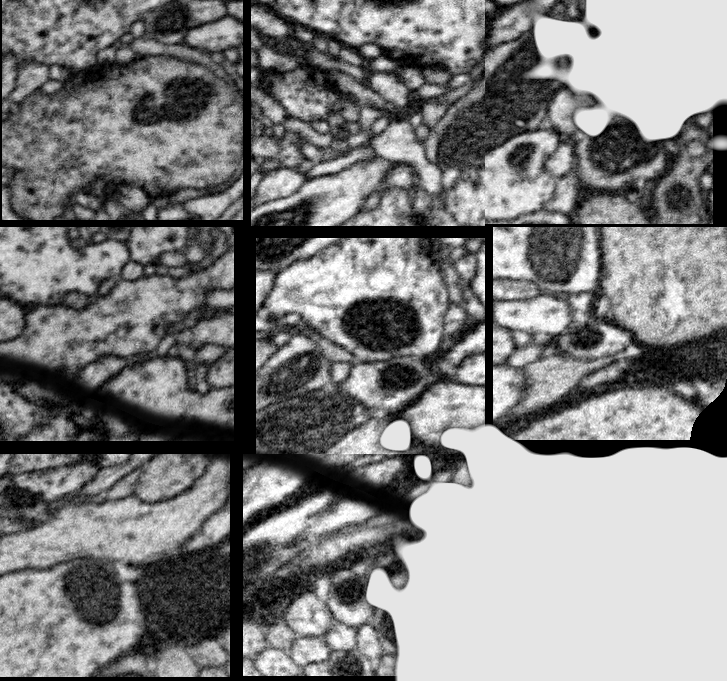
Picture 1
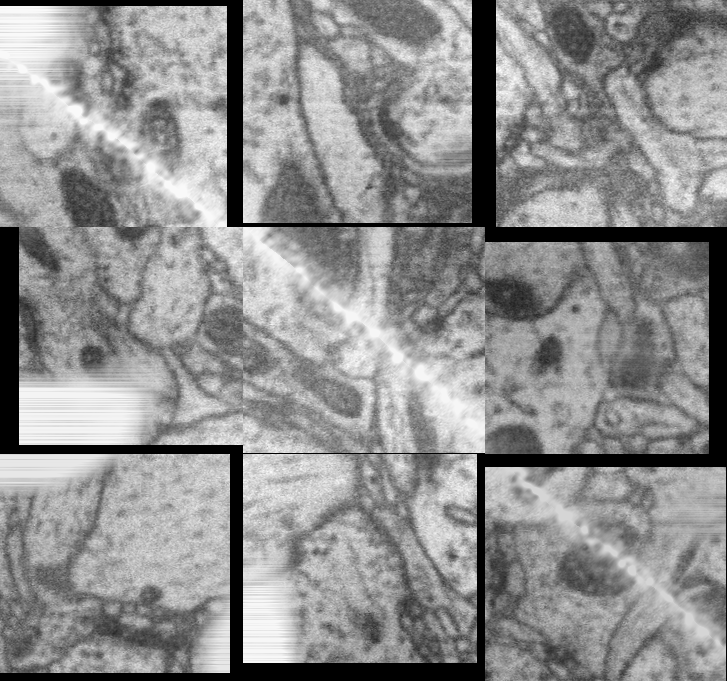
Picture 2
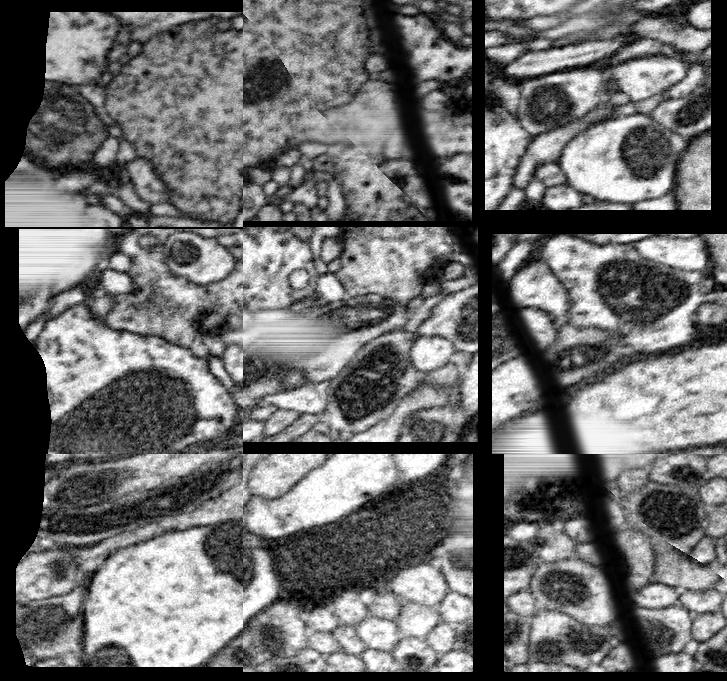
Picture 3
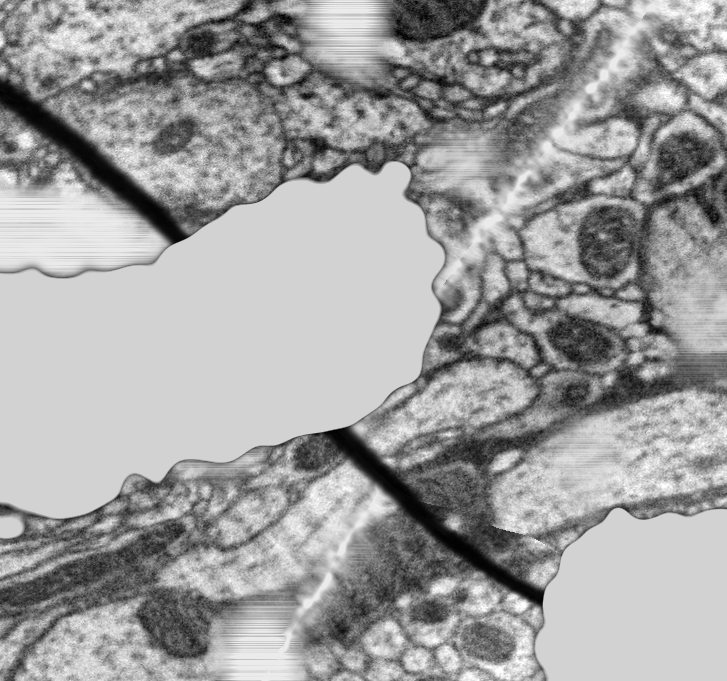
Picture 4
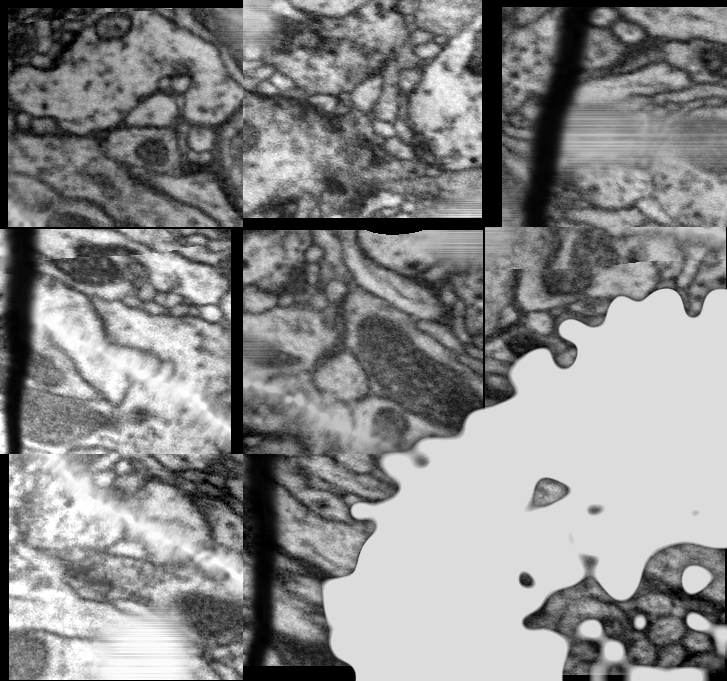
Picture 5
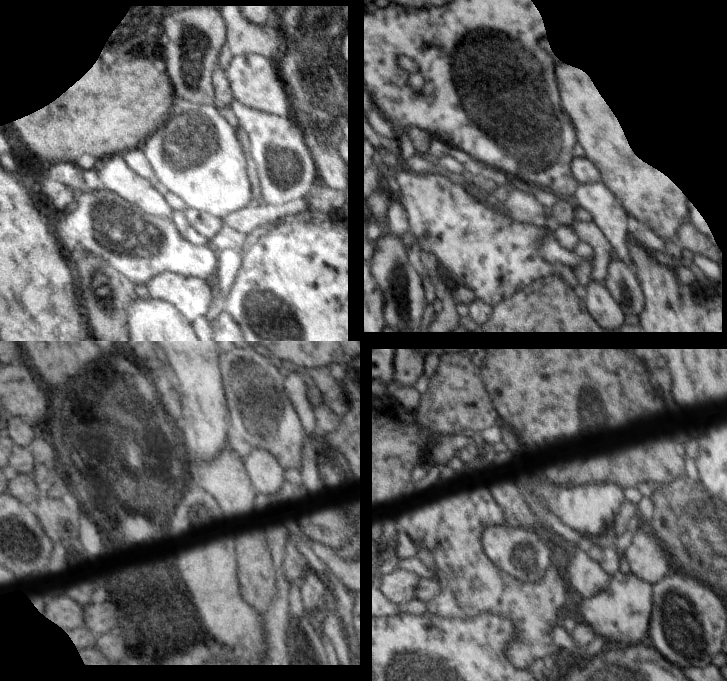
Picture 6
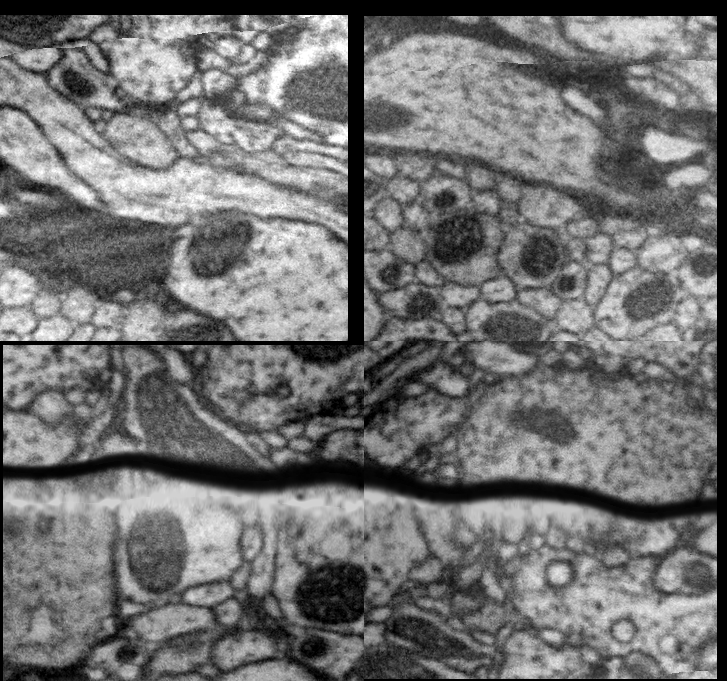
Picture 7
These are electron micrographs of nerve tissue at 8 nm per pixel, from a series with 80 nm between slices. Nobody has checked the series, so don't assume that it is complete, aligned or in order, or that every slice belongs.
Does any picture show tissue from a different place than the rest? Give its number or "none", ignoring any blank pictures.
2

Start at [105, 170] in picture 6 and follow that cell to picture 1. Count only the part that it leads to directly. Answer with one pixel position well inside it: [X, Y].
[547, 316]

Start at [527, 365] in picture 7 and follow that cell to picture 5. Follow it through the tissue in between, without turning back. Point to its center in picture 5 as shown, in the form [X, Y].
[594, 96]

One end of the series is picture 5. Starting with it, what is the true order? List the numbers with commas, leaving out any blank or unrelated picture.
5, 1, 7, 4, 6, 3

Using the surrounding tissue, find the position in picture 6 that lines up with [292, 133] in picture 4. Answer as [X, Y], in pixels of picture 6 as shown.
[498, 288]

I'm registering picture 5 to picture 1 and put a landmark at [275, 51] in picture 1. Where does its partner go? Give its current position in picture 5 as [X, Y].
[623, 93]

